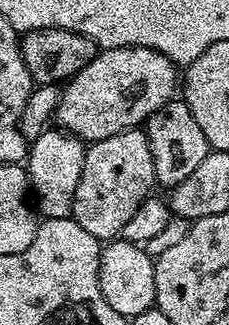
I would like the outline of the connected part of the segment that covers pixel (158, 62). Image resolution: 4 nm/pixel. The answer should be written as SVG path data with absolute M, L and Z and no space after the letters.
M107 47L64 84L55 119L86 144L140 128L164 103L174 98L179 71L163 53L146 47Z

